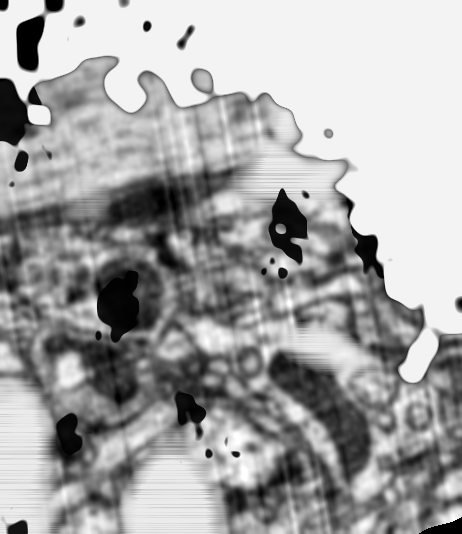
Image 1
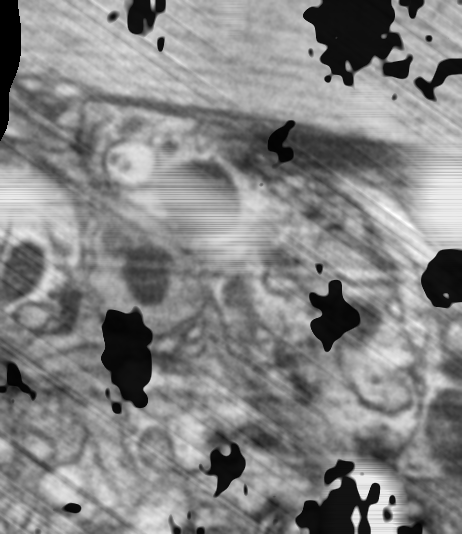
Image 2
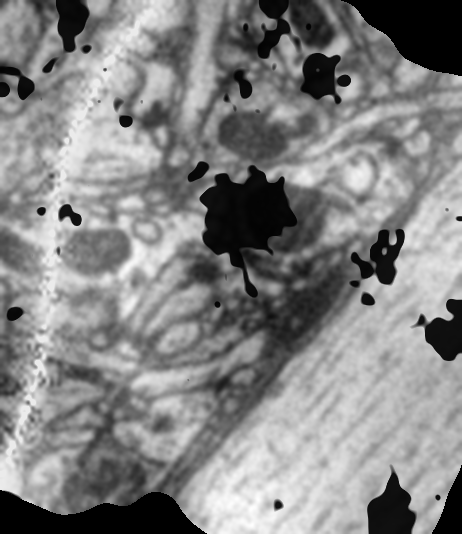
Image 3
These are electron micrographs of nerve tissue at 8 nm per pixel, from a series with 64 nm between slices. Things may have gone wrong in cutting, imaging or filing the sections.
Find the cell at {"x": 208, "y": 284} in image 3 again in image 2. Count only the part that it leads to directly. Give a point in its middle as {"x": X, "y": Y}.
{"x": 350, "y": 263}

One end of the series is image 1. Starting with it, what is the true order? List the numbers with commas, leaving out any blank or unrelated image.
1, 3, 2

